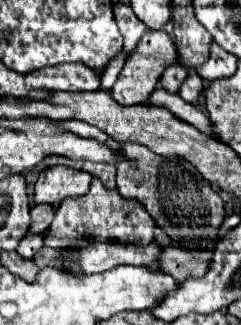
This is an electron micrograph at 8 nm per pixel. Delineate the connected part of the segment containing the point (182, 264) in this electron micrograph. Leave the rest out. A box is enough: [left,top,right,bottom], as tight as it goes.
[159,244,211,284]

